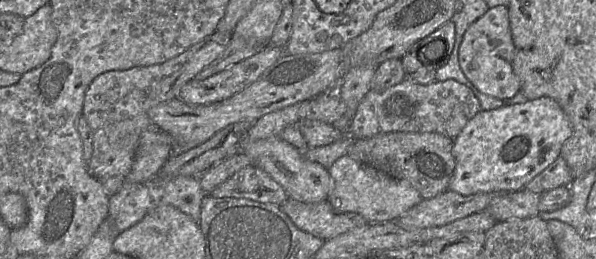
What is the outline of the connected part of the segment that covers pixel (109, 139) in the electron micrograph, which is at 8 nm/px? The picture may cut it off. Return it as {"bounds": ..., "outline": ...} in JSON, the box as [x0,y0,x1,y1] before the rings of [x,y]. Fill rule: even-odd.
{"bounds":[82,31,231,180],"outline":[[[215,31],[163,63],[108,71],[90,83],[85,93],[82,115],[93,134],[93,152],[87,163],[92,176],[99,180],[112,176],[126,178],[133,165],[140,135],[151,126],[149,110],[160,103],[177,98],[185,83],[194,79],[222,54],[230,41],[231,33]]]}

